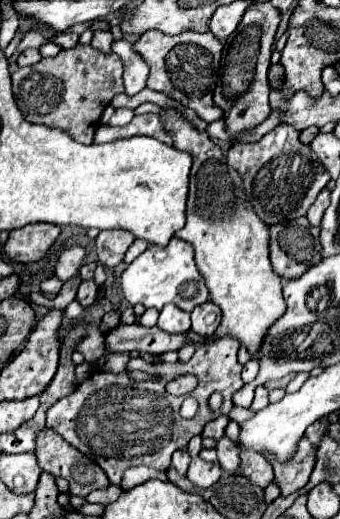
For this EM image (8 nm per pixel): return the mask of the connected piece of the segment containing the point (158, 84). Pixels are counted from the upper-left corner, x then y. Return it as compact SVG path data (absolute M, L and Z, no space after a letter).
M149 30L133 44L133 48L135 52L141 54L141 58L149 66L147 86L151 90L163 92L169 98L181 102L205 122L223 120L223 110L213 104L213 90L219 80L219 62L221 62L223 46L211 32L199 34L189 30L177 36L167 36L159 30Z

